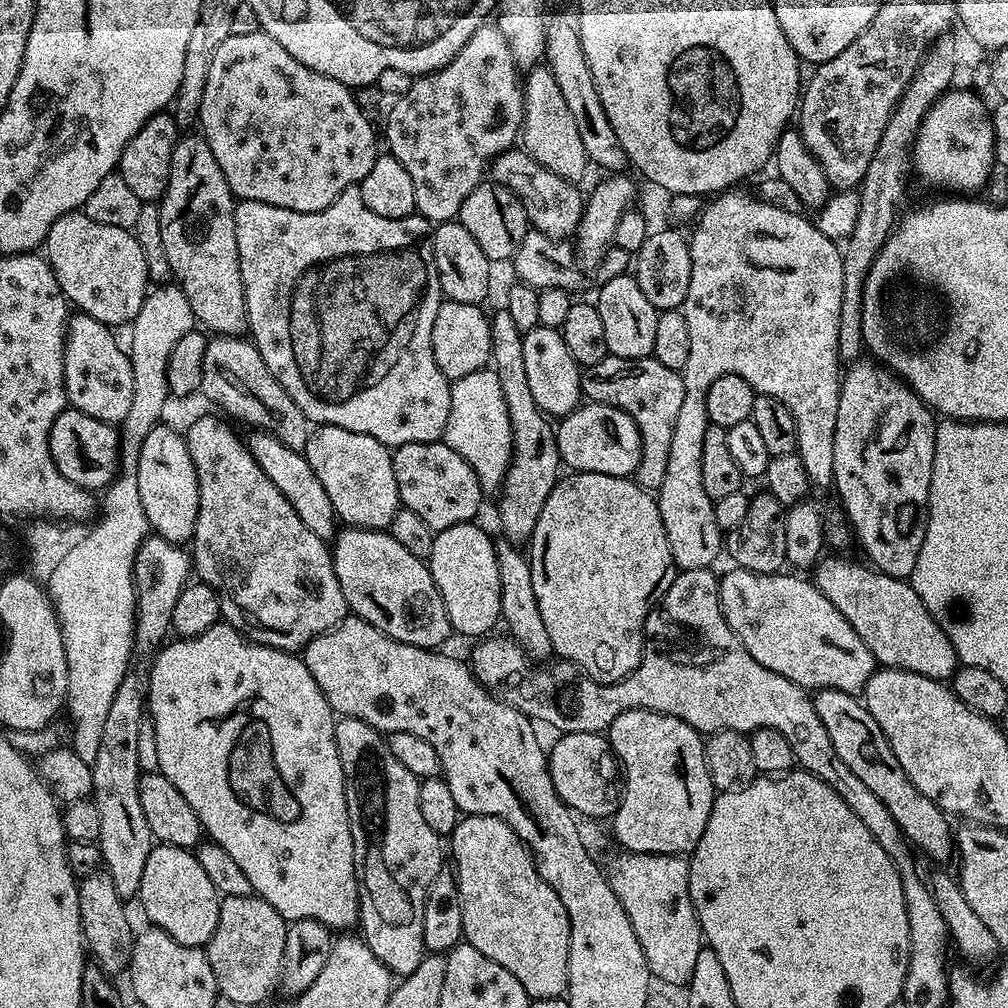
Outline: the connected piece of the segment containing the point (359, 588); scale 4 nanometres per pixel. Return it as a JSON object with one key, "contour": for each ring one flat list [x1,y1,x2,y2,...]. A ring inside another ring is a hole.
{"contour":[[348,526,337,531,330,551,334,574,351,615,361,616,398,642,419,648,439,649,453,635,432,571,425,561,403,548,391,531]]}

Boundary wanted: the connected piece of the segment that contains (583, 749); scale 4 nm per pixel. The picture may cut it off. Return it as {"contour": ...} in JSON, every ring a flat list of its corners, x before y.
{"contour":[[566,732,555,738,557,740,553,742,552,748,550,744,546,755,548,773,560,801,581,817,615,816,622,795,622,768,608,743,607,735,598,732]]}

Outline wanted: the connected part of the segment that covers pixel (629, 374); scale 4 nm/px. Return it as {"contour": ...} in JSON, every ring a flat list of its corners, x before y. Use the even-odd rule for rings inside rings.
{"contour":[[608,355,602,362,581,371,580,390,589,401,621,408,630,414,630,418,634,418,634,426,638,426,638,434,642,438,642,458,636,467,634,479,642,488,660,488,670,459,674,422,682,406,683,375,651,358,627,360]]}

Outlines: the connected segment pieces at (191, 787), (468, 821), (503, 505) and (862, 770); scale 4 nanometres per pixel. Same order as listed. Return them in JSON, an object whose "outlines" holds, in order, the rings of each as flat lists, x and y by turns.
{"outlines":[[[223,622,210,626,206,634,176,638,173,641,173,644,165,643,155,653,151,661,152,669,147,669,146,672,146,712,154,726,154,738,158,742,158,771,170,778,170,782,174,782,178,789,178,794,182,794,182,798,190,802,194,814,198,814,201,829,206,833,207,839,234,858,235,864,241,866,250,880,253,893,270,902,270,906,278,910,283,920,291,922,310,918,333,930,355,929,360,919,360,887,356,881,354,838,350,834,342,762,338,758,338,746,334,742,337,717,326,702,318,682,314,682,314,674,310,674,299,655,251,643,238,630]],[[465,815,456,823,456,828,450,837,450,843,452,843,452,856,450,852,450,860,453,860,451,863,454,865,458,890,460,891,460,897,462,898,463,939,470,946,474,946,474,950,486,954,486,958,490,958,490,962,498,962,503,968,510,970,510,974,514,974,514,978,518,978,518,982,522,982,522,990,526,990,526,994,532,1000,554,998,555,996,563,997,568,991,570,918,566,914,566,906,562,906,562,898,558,898,558,894,554,894,554,890,546,881,544,881,542,874,538,874,536,863,532,860,532,853,529,852,528,847,520,841,518,834,514,834,512,827,509,826,505,820,498,818,497,816]],[[493,311,490,316,490,346,492,347,491,367,502,382,502,394,506,398,506,410,512,423,512,466,508,469,508,479,504,481,499,493,500,528,503,539,511,544,524,546,534,534,538,514,550,498,558,477,562,472,562,461,556,445,556,430,553,421,534,402,530,394,530,385,526,378,526,366,522,359,524,333,514,326,510,314,505,311]],[[821,688,815,693,818,718,826,726,826,734,830,734,830,742,834,751,860,781,881,800,882,806,890,810,894,822,904,831,905,841,909,845,917,844,932,860,948,860,954,856,954,828,949,817,910,782,906,770,902,770,902,762,894,758,894,750,890,750,890,742,882,734,882,726,874,722,870,710,863,699,851,692]]]}

